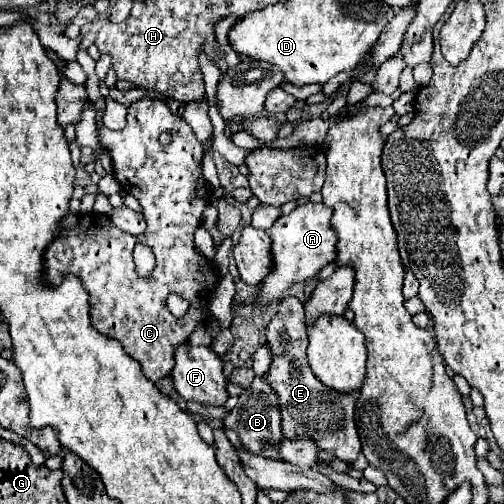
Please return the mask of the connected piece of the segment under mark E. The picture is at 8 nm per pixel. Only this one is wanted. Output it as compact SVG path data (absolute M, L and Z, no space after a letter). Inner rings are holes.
M284 297L278 307L274 319L266 327L266 343L272 355L270 369L264 373L266 383L278 397L280 413L282 413L282 435L286 439L298 439L300 435L310 437L322 451L332 451L336 459L354 463L360 453L360 437L354 421L354 407L358 393L344 395L320 383L320 379L312 373L306 347L306 321L304 321L304 305L298 297Z

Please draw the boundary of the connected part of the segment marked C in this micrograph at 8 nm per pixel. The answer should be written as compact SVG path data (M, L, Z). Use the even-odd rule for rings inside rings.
M150 97L136 101L136 115L130 115L130 127L126 127L124 131L110 131L102 127L98 137L104 149L112 155L112 171L116 181L126 193L134 195L142 205L142 215L146 219L146 231L142 239L144 239L144 245L152 249L156 257L156 267L150 273L150 277L140 277L136 273L136 265L132 259L134 245L140 239L120 231L112 223L90 223L90 213L84 213L78 217L80 223L76 227L60 231L58 237L48 245L48 251L44 251L42 277L44 277L44 283L48 283L50 287L58 287L66 275L76 275L82 281L82 287L88 291L92 327L100 331L102 335L120 341L124 351L140 363L144 377L156 383L162 377L170 377L172 367L176 363L174 361L176 349L190 339L192 331L198 325L206 325L210 321L210 311L206 303L202 303L202 299L208 301L208 297L220 283L220 273L214 271L216 263L200 255L194 245L194 233L200 227L202 213L212 197L212 189L202 177L204 147L194 137L194 131L186 125L182 117L172 115L164 101L150 99ZM162 131L168 131L172 135L168 145L162 145L158 141L158 135ZM170 293L178 293L182 299L190 303L188 313L180 319L176 319L166 307L166 297Z

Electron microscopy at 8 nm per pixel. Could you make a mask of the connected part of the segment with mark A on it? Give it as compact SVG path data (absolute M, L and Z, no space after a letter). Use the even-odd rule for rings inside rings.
M304 203L304 205L298 205L290 215L282 215L276 219L276 223L270 227L274 269L268 275L268 279L260 283L260 297L258 297L260 307L264 307L268 301L282 299L294 283L302 283L318 277L322 267L336 261L338 239L330 225L330 217L332 217L332 209L328 205Z

